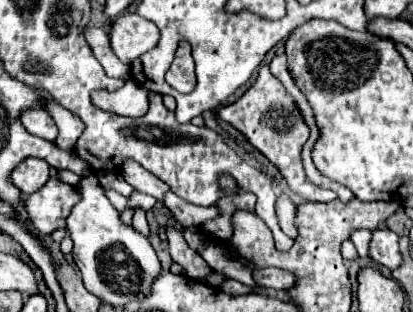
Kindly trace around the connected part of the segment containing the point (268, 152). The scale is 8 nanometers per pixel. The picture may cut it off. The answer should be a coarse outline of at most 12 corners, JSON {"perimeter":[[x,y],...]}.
{"perimeter":[[270,70],[220,110],[310,202],[336,200],[310,182],[310,136]]}

